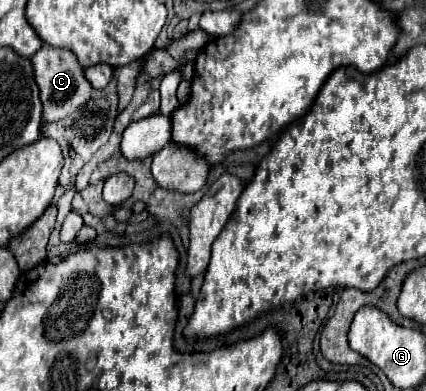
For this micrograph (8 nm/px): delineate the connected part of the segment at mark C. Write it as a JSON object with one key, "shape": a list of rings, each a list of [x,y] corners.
{"shape":[[[43,45],[31,59],[35,81],[39,85],[39,97],[43,103],[43,121],[61,121],[69,117],[75,109],[83,107],[91,97],[91,85],[83,75],[83,69],[79,67],[75,55],[69,49],[57,49],[51,45]]]}

